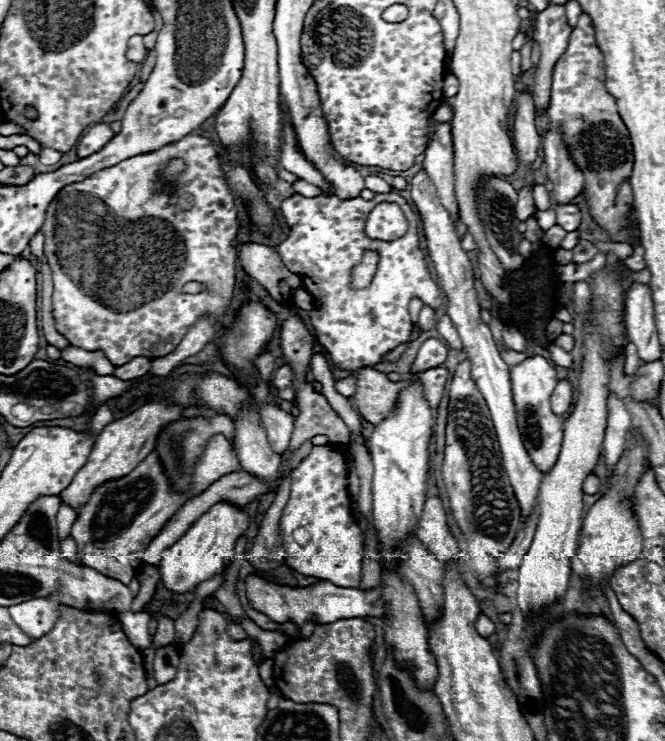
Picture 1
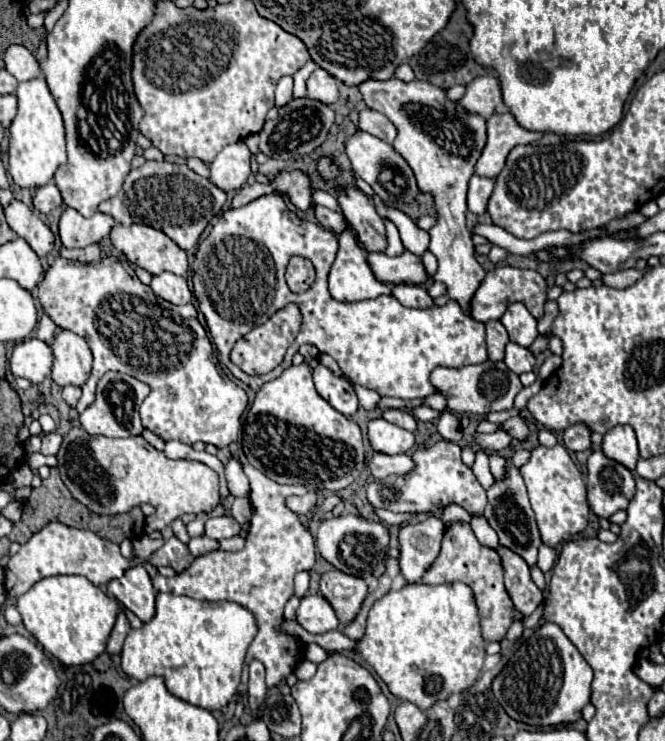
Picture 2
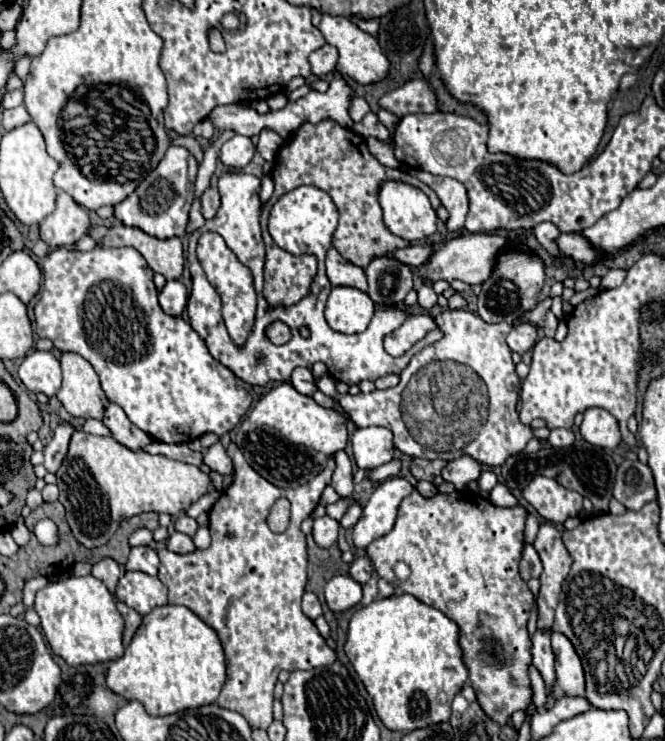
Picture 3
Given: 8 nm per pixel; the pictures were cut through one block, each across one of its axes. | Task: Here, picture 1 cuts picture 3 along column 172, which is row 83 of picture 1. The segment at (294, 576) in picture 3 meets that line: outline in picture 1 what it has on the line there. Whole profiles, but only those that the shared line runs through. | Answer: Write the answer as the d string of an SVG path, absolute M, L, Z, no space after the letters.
M582 14L570 34L564 56L554 66L548 116L562 130L574 164L584 172L588 214L610 234L614 242L634 244L640 242L640 232L628 228L632 190L630 186L622 186L630 178L634 152L630 132L618 114L616 100L604 88L604 56L594 44L594 24L590 16Z

